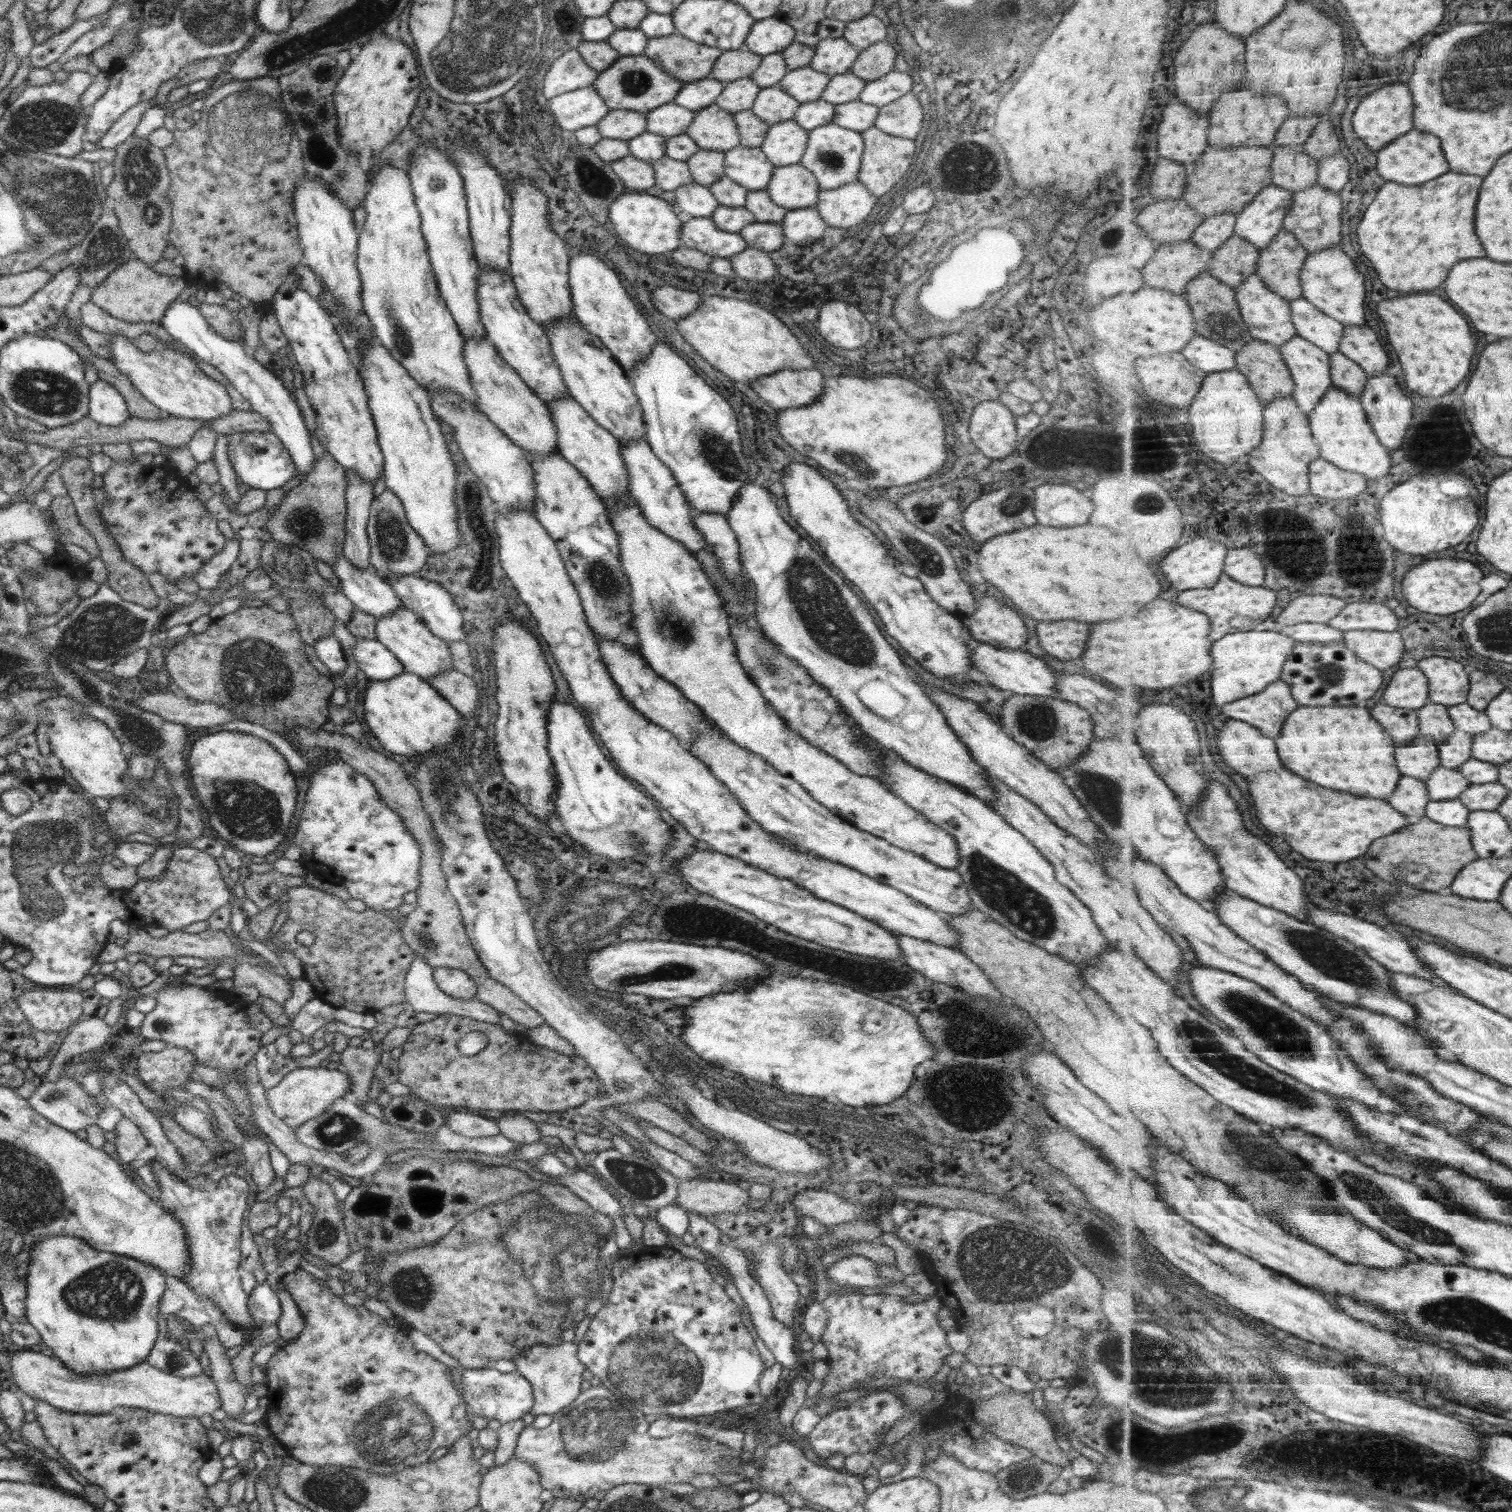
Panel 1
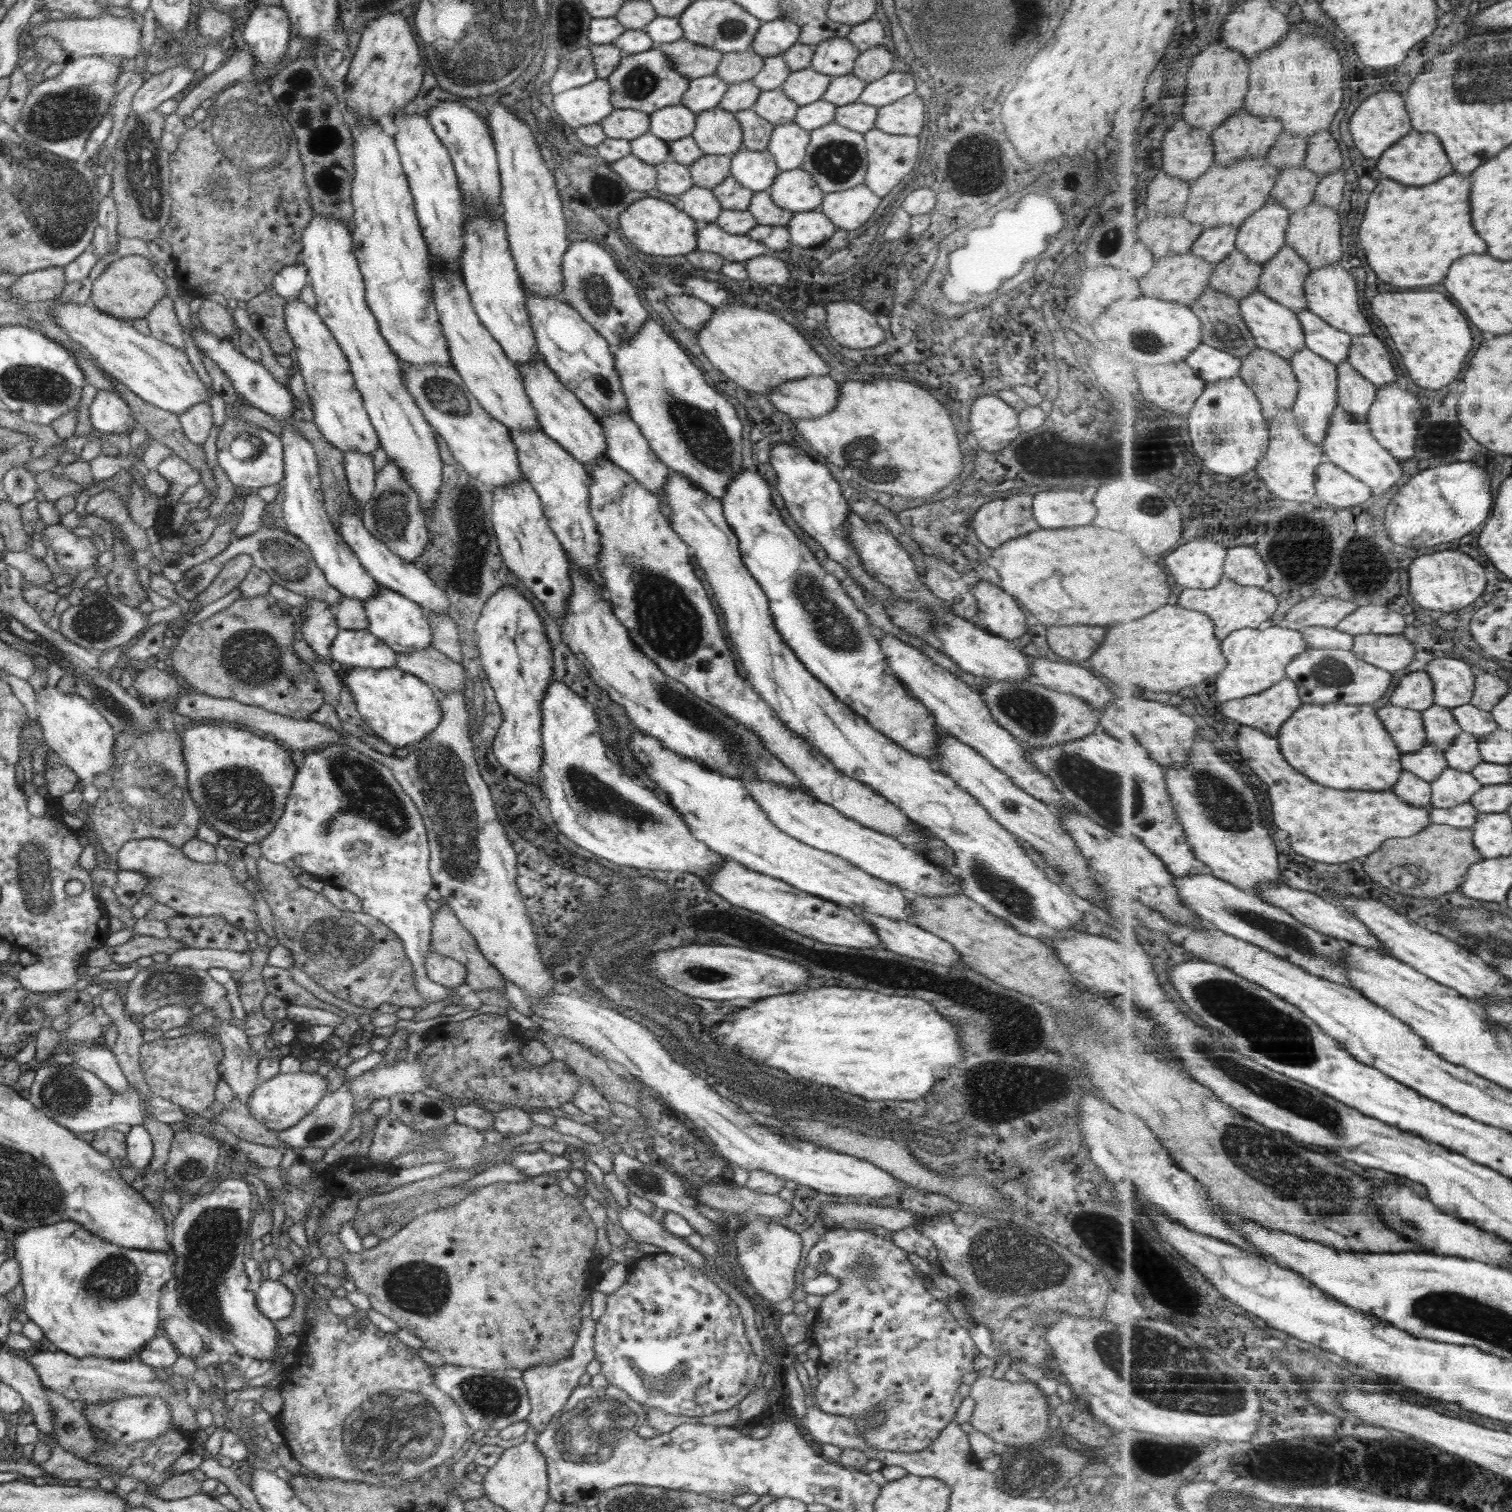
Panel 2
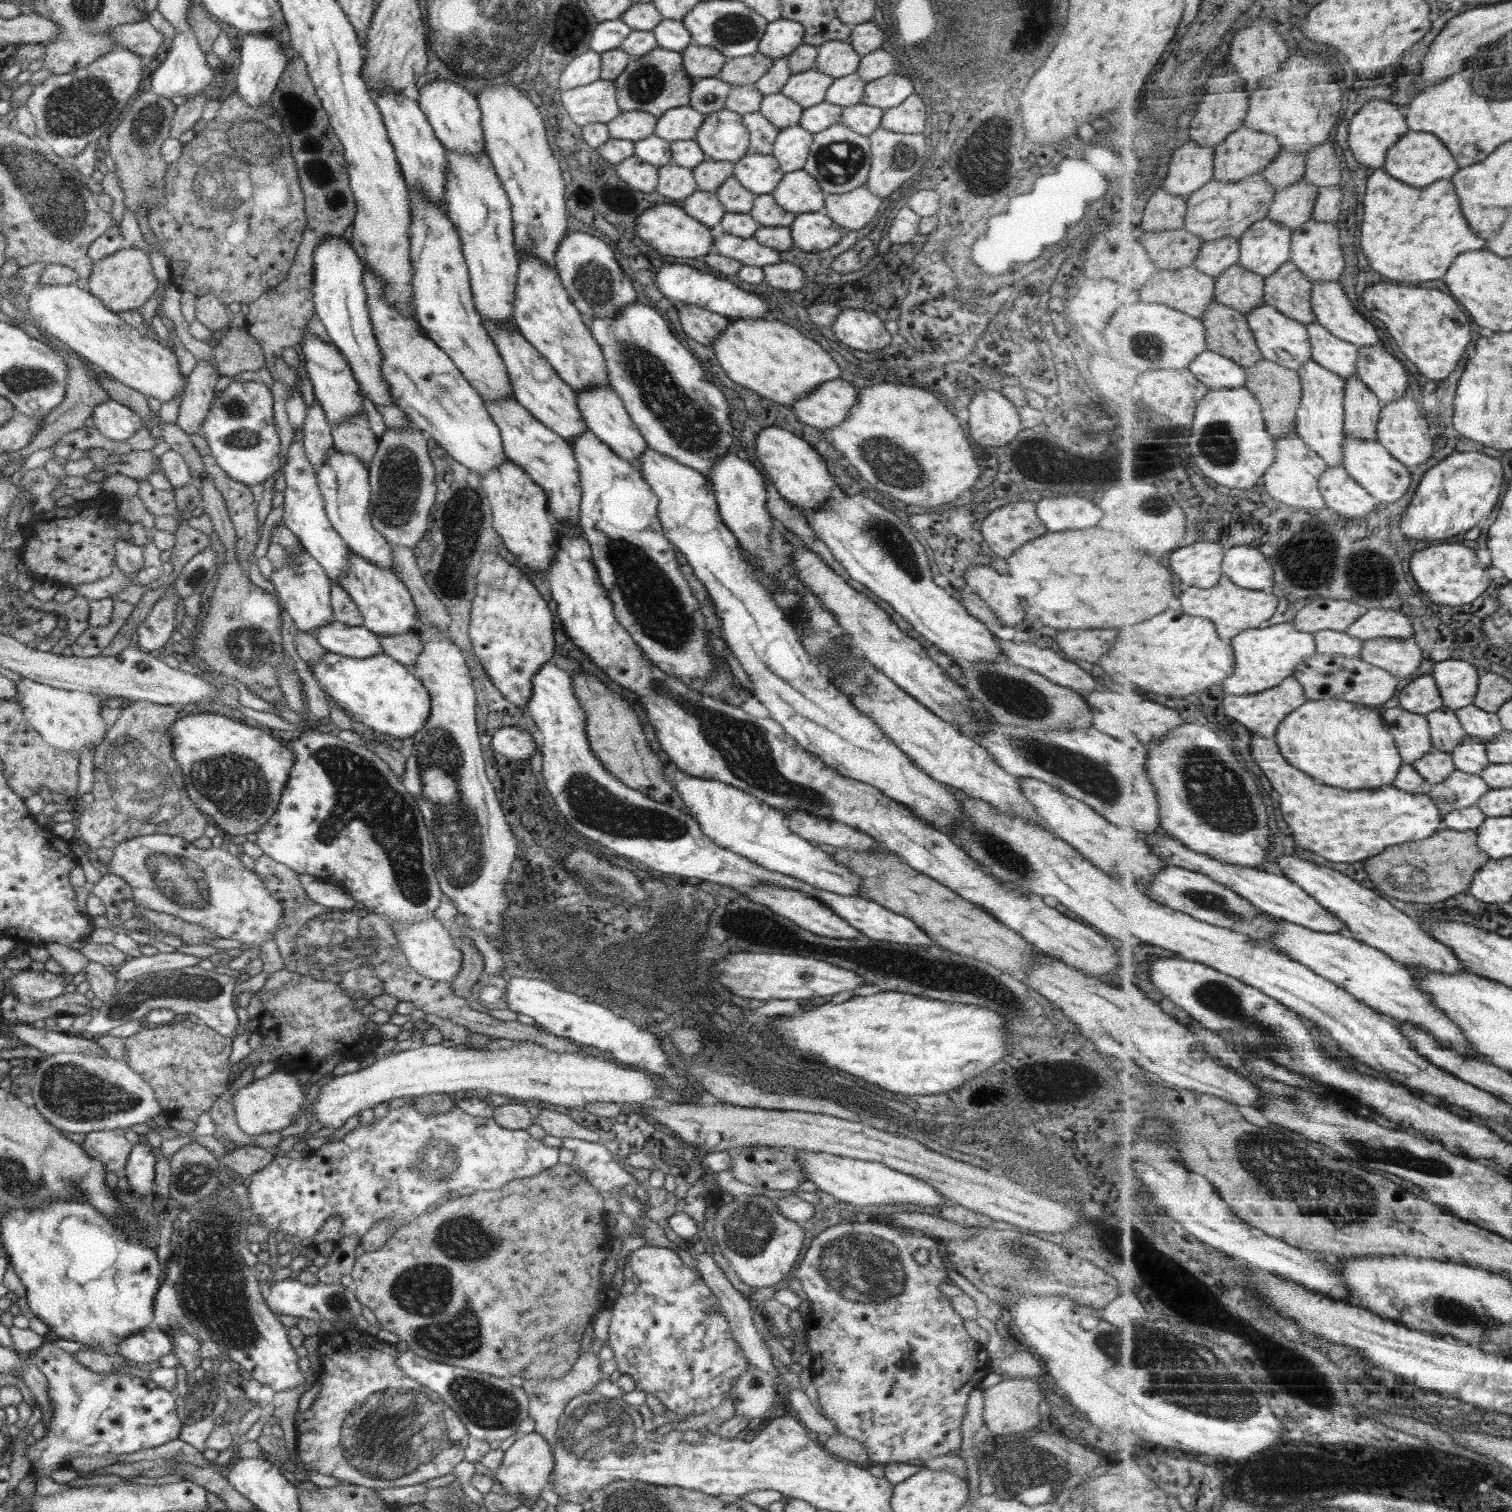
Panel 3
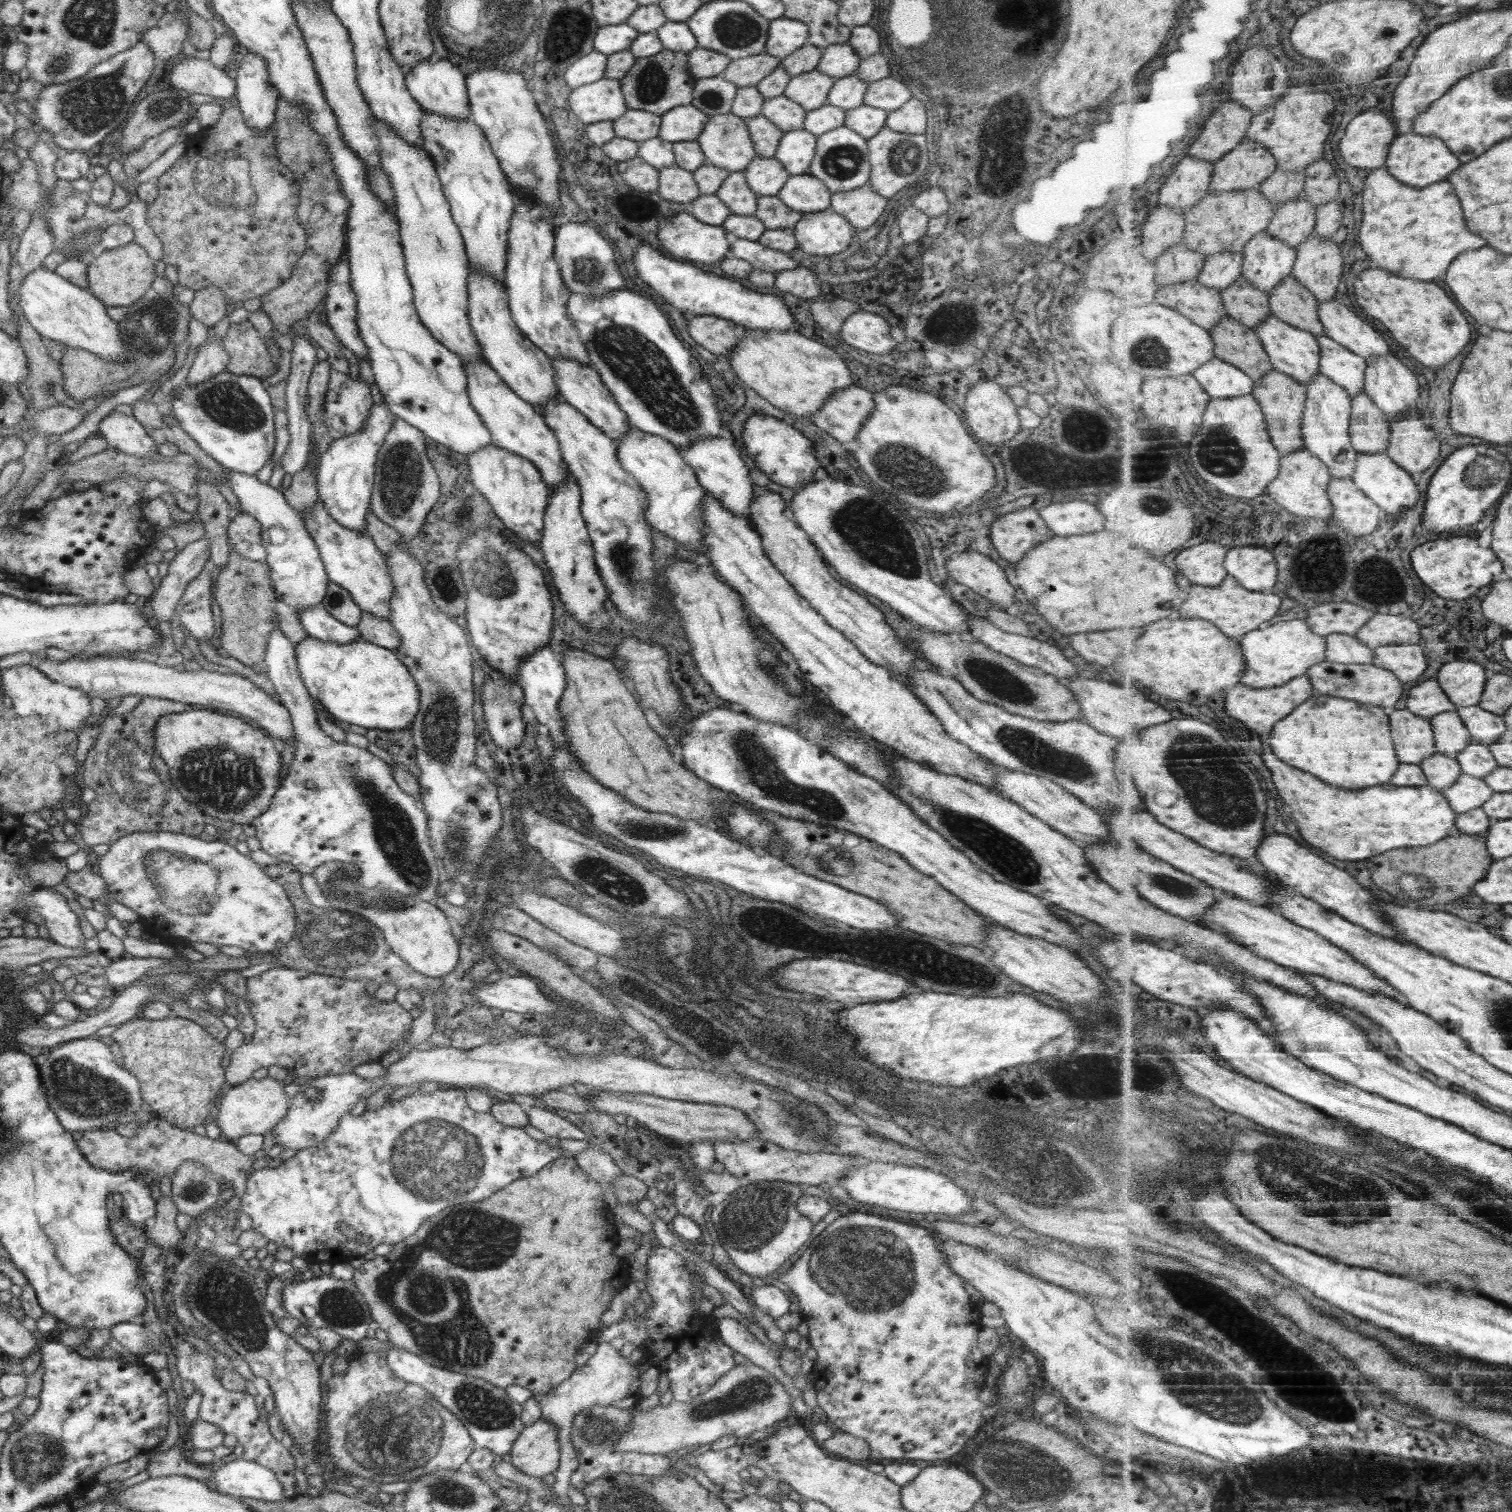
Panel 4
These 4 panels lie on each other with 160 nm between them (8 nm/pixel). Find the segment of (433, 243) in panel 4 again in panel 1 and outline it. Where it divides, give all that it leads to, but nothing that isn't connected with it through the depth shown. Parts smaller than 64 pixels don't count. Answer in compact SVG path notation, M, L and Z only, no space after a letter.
M477 336L465 338L464 349L465 363L469 372L472 388L477 396L479 410L484 413L512 442L523 448L527 455L549 454L559 450L556 425L551 417L551 412L545 402L542 402L533 390L518 376L518 373L500 356L491 341Z

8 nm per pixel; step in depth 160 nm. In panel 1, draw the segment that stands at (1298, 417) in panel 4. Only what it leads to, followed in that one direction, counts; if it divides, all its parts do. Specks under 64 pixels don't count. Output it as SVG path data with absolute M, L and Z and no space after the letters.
M1255 338L1237 351L1237 361L1237 368L1249 379L1264 404L1295 393L1297 384L1280 345Z

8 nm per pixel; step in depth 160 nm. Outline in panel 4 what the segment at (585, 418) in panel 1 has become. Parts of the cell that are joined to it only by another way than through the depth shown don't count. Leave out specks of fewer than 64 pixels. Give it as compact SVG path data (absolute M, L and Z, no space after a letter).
M469 266L469 275L468 275L468 318L474 331L476 340L480 343L480 350L482 350L482 355L486 362L501 376L501 379L522 399L534 406L537 410L540 410L540 406L543 404L547 404L549 400L553 400L555 396L560 397L559 388L555 383L555 372L553 364L548 355L544 354L544 352L540 351L540 348L537 348L534 343L530 342L522 331L517 327L517 324L514 322L514 319L511 317L512 313L508 308L508 295L506 292L506 287L504 283L499 282L499 280L495 279L495 276L491 276L491 274L485 274L485 272L481 272L481 270L473 270L471 266Z

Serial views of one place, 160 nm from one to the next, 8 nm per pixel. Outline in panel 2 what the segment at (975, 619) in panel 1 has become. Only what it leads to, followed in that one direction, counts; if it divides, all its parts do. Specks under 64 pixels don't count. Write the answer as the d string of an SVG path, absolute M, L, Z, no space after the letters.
M980 581L972 587L972 593L980 611L975 624L980 628L1009 641L1027 632L1024 612L1001 586Z

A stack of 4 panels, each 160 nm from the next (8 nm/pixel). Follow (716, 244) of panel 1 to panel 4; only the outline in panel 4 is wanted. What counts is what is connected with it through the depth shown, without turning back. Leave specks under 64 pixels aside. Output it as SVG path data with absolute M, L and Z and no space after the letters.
M738 238L730 244L730 255L741 258L752 264L754 269L777 273L781 270L792 270L800 265L788 254L779 250L772 250L758 241Z

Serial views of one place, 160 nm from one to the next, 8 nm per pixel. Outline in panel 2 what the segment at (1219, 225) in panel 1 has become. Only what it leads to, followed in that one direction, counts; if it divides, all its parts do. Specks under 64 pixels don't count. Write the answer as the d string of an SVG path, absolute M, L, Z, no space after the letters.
M1234 225L1205 229L1204 234L1194 244L1193 253L1217 265L1238 249L1239 234L1240 228Z

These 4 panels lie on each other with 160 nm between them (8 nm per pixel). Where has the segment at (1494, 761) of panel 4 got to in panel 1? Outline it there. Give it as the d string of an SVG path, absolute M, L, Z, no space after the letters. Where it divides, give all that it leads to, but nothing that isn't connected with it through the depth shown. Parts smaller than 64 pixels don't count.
M1457 729L1443 745L1441 750L1441 766L1459 769L1474 758L1473 748L1475 735Z

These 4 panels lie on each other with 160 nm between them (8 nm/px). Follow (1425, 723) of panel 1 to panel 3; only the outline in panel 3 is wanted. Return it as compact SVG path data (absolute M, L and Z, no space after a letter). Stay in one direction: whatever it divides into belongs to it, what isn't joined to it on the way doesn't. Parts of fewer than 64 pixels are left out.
M1446 706L1427 714L1431 724L1433 743L1444 752L1455 751L1467 738L1469 732L1463 727L1459 713Z

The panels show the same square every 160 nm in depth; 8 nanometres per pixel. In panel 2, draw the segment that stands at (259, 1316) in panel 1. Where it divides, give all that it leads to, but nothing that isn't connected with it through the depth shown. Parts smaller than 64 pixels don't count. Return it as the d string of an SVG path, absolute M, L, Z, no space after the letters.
M264 1278L255 1293L256 1307L272 1321L286 1318L293 1312L293 1294L280 1281Z

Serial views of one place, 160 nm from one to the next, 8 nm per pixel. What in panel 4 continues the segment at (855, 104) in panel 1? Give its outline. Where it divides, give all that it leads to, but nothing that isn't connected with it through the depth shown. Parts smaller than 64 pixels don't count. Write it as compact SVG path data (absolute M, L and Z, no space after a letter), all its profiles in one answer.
M862 104L858 108L845 111L843 126L869 139L886 127L886 119L887 111Z

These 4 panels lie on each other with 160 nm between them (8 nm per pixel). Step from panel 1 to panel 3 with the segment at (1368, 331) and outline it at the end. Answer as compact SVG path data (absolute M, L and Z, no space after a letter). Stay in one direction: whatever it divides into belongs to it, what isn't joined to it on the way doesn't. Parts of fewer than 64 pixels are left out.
M1382 344L1361 346L1359 378L1380 398L1384 405L1402 398L1410 388L1410 376L1402 360L1392 356Z

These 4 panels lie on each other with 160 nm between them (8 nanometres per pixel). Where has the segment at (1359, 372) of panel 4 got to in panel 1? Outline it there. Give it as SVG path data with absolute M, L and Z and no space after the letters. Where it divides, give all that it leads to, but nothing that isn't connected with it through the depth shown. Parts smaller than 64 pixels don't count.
M1306 297L1291 301L1293 320L1300 336L1320 345L1330 354L1341 350L1347 325L1325 313Z

